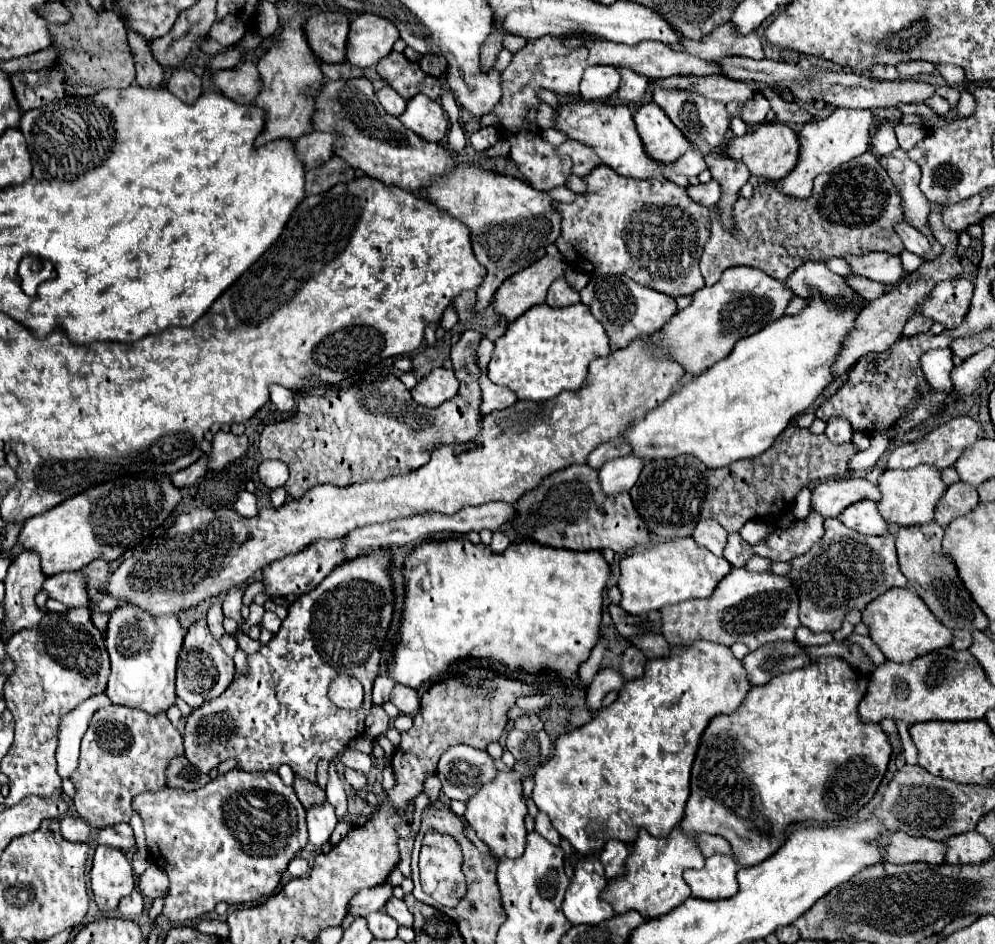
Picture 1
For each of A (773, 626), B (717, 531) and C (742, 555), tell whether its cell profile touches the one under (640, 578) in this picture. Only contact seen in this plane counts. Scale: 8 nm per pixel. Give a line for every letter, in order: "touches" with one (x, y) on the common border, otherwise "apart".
A: touches (699, 598)
B: touches (705, 547)
C: touches (727, 560)

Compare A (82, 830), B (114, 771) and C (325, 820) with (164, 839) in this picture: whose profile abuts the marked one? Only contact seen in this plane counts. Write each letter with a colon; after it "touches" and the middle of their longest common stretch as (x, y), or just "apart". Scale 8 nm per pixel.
A: apart
B: touches (141, 792)
C: touches (306, 826)

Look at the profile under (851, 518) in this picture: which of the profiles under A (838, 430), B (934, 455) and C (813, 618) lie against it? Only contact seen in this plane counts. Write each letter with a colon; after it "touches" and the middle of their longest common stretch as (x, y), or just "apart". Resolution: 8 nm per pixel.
A: apart
B: apart
C: touches (860, 532)

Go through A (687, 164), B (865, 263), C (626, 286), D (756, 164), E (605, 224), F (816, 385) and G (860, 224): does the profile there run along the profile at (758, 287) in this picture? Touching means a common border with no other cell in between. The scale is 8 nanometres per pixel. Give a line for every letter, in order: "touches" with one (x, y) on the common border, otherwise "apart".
A: apart
B: apart
C: touches (666, 321)
D: apart
E: touches (697, 290)
F: touches (734, 345)
G: touches (748, 266)

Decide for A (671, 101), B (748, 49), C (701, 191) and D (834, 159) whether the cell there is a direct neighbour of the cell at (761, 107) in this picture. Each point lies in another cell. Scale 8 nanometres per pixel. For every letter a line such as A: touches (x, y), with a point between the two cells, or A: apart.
A: touches (727, 111)
B: apart
C: apart
D: apart

